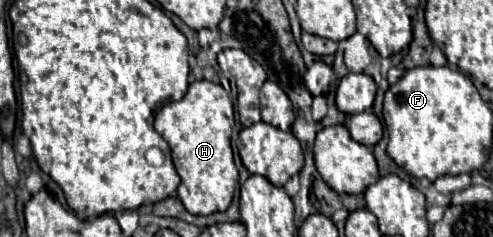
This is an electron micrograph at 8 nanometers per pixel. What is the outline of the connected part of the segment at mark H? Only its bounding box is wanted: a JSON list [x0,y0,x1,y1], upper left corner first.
[154,80,238,216]

